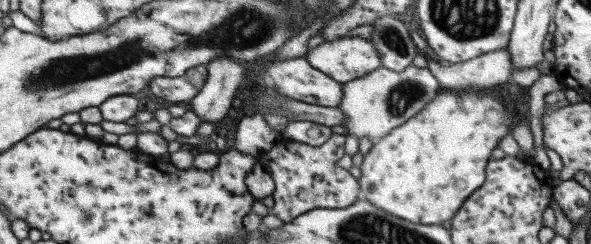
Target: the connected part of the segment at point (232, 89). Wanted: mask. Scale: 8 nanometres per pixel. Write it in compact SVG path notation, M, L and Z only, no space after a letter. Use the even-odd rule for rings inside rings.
M228 56L208 64L208 80L202 90L187 104L202 123L213 126L224 121L240 85L246 79L246 65Z

